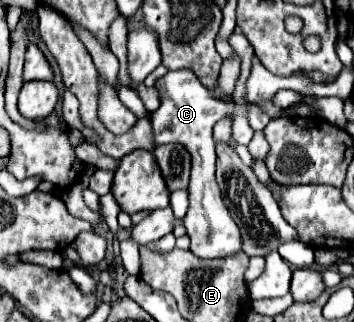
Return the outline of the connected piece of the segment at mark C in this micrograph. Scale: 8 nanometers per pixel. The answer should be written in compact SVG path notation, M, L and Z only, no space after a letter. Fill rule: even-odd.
M168 70L154 84L160 94L160 108L152 112L152 130L156 144L182 144L192 156L192 176L188 186L190 208L184 216L184 226L192 240L192 252L200 258L228 258L242 252L240 228L232 220L226 204L222 202L222 194L216 182L216 152L212 140L212 126L228 114L234 115L233 140L248 145L254 131L247 119L247 106L234 102L224 102L212 98L212 92L206 90L188 70Z

